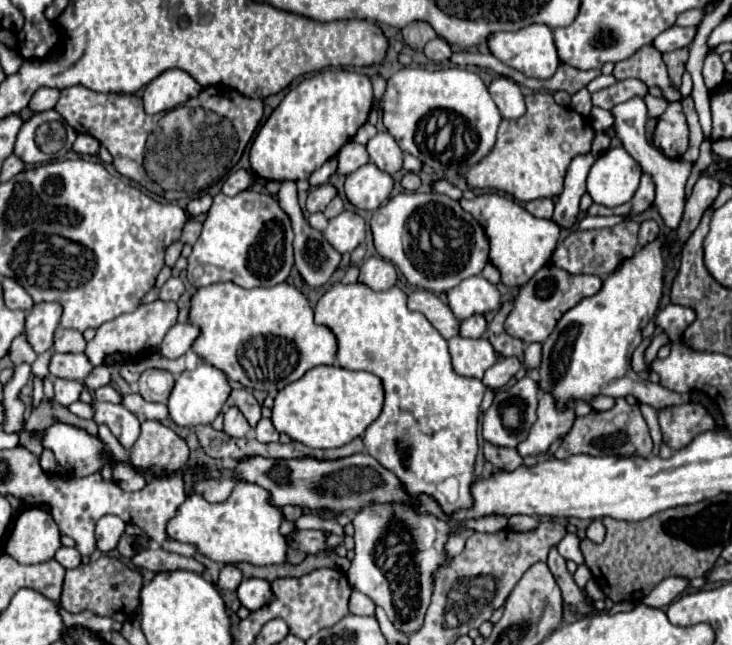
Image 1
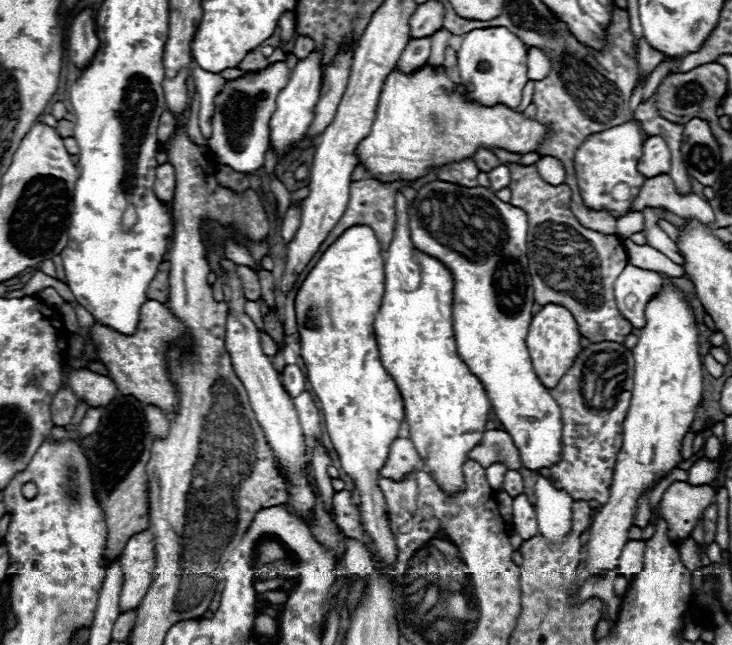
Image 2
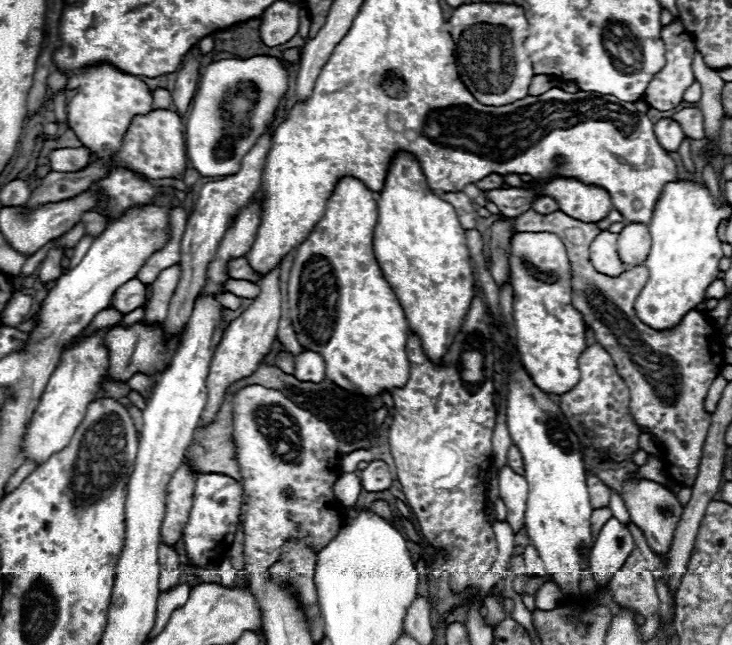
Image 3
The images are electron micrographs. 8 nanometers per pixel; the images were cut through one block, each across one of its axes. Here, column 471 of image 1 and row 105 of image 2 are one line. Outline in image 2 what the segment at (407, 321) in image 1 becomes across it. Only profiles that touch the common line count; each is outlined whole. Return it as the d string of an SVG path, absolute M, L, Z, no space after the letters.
M424 64L410 74L392 68L392 72L386 76L386 82L380 92L380 102L376 110L376 120L372 124L372 132L368 138L364 138L358 144L356 156L358 162L366 166L366 172L374 176L378 182L416 182L426 178L434 168L442 168L452 162L474 158L478 148L486 148L486 150L502 148L514 154L538 152L538 146L542 144L548 132L550 132L548 126L540 124L538 120L530 120L522 112L516 112L504 104L482 106L480 102L466 98L460 90L460 84L456 84L450 78L446 66Z

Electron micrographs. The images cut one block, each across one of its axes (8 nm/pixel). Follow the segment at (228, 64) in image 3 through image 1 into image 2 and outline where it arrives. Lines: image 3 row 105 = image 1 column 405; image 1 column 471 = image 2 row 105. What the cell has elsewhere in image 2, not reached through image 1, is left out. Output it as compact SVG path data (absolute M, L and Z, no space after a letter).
M274 62L262 70L248 70L242 76L226 82L224 90L214 98L216 108L212 116L212 136L208 140L212 154L220 164L230 166L232 170L242 172L242 174L256 172L264 164L264 154L268 150L268 124L270 124L272 114L276 112L276 96L280 88L288 84L288 80L290 80L290 68L284 62Z

